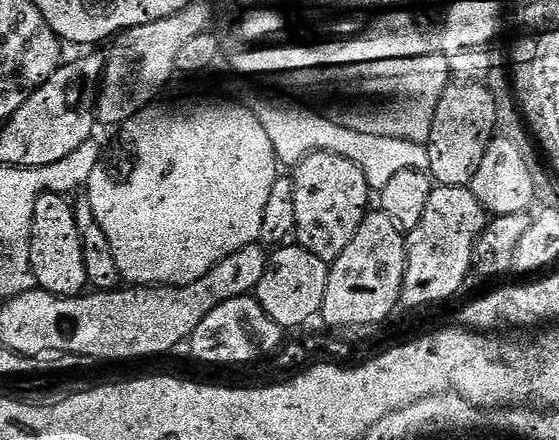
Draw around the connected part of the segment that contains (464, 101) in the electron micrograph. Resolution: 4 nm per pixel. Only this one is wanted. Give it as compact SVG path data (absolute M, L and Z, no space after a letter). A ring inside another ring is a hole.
M452 82L437 102L427 150L429 173L437 185L467 186L479 171L488 144L496 136L497 108L488 87L480 82Z

